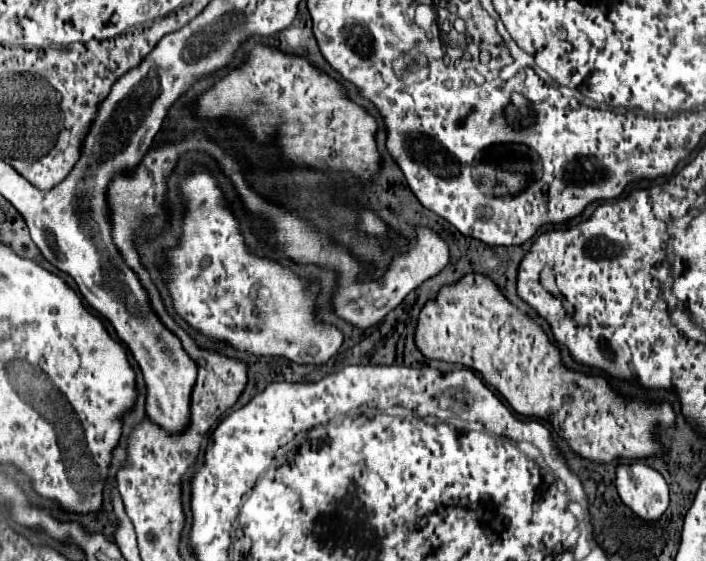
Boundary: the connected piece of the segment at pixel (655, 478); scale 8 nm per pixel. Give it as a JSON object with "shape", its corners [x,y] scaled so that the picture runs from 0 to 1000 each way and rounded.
{"shape":[[[895,824],[873,841],[873,870],[881,895],[909,927],[929,930],[946,906],[946,863],[926,834]]]}

